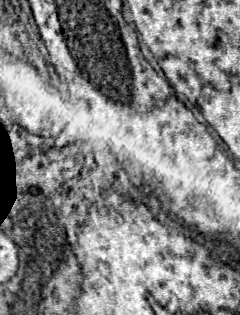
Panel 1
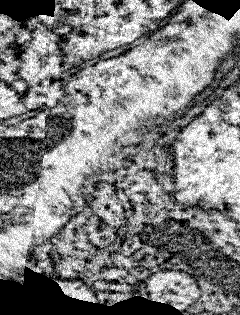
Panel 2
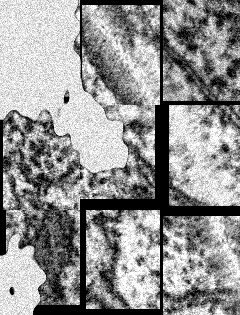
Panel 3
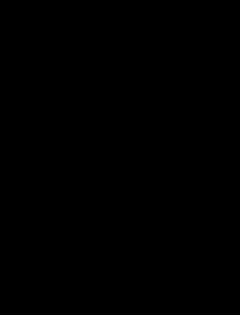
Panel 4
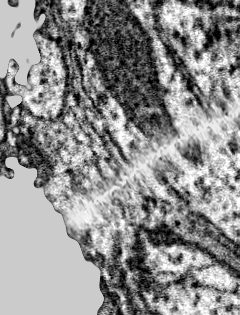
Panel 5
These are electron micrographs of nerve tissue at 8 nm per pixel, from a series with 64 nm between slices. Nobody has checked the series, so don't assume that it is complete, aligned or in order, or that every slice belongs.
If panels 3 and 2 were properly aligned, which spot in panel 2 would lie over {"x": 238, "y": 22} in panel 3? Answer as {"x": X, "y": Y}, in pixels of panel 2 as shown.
{"x": 29, "y": 38}

